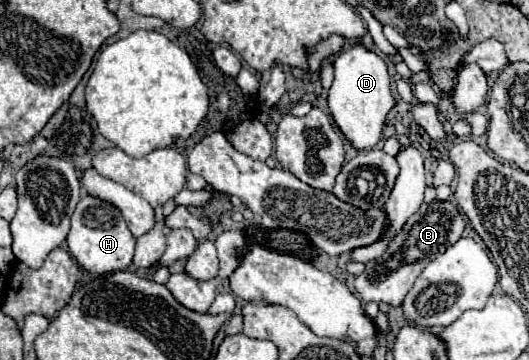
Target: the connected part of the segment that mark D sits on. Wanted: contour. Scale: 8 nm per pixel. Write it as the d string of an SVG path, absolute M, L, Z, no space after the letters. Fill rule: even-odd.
M355 45L349 51L341 51L333 67L335 81L329 89L329 111L353 149L373 149L381 141L381 129L385 125L387 113L395 105L387 65L377 53L367 51L363 45Z

